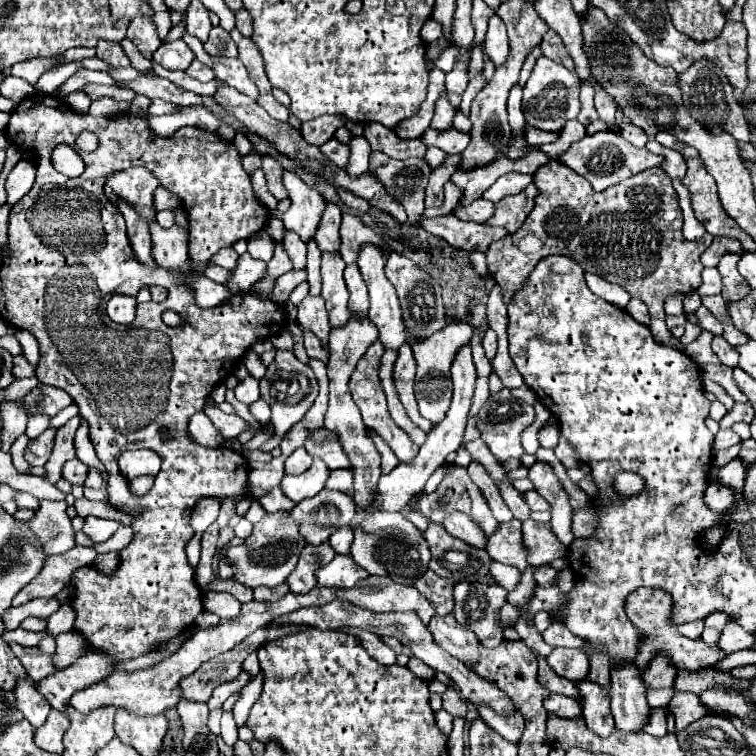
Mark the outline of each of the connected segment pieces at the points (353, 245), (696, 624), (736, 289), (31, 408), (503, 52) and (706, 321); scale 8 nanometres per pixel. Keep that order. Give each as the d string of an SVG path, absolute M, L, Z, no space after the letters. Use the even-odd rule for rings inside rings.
M345 213L343 223L341 223L341 249L339 249L343 261L345 263L355 263L357 255L359 255L359 249L365 243L373 243L373 245L381 247L385 255L389 255L389 251L391 251L389 245L371 227L363 225L359 217Z
M691 621L691 623L679 625L677 631L679 631L679 635L683 635L683 637L699 639L699 637L701 637L701 631L703 631L703 621Z
M723 255L721 263L717 265L719 273L721 273L721 279L723 279L723 299L727 303L733 303L733 301L739 301L743 299L747 293L749 293L749 285L747 281L739 275L737 271L737 261L739 261L739 255Z
M39 383L39 387L35 387L27 397L23 397L25 407L29 411L29 415L37 415L37 413L45 413L49 417L57 415L61 409L65 409L67 405L73 403L69 393L63 393L61 389L49 387Z
M491 17L489 19L489 29L487 29L487 39L485 39L485 53L491 57L491 61L499 67L505 63L507 53L509 53L509 39L507 39L507 29L501 17Z
M701 305L701 307L697 309L697 317L699 317L703 329L707 329L707 331L711 331L711 333L715 333L715 335L721 335L721 333L723 333L723 325L715 319L715 315L713 315L707 307Z

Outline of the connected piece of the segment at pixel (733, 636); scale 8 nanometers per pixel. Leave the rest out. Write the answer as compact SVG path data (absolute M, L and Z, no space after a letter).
M727 623L721 637L719 637L719 649L723 653L735 653L735 651L741 651L741 649L749 649L751 645L755 643L755 635L753 633L745 633L743 627L737 627L735 623Z

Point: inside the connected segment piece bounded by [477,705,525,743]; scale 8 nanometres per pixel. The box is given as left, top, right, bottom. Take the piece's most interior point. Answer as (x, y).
(511, 728)

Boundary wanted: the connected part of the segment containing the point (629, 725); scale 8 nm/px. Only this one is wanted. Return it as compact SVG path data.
M633 663L611 671L611 713L615 727L629 733L643 731L649 721L649 703L645 699L645 687L641 673Z

